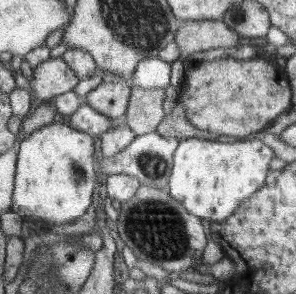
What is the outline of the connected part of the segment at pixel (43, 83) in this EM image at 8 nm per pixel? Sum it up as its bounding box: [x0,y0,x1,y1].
[32,56,80,102]

